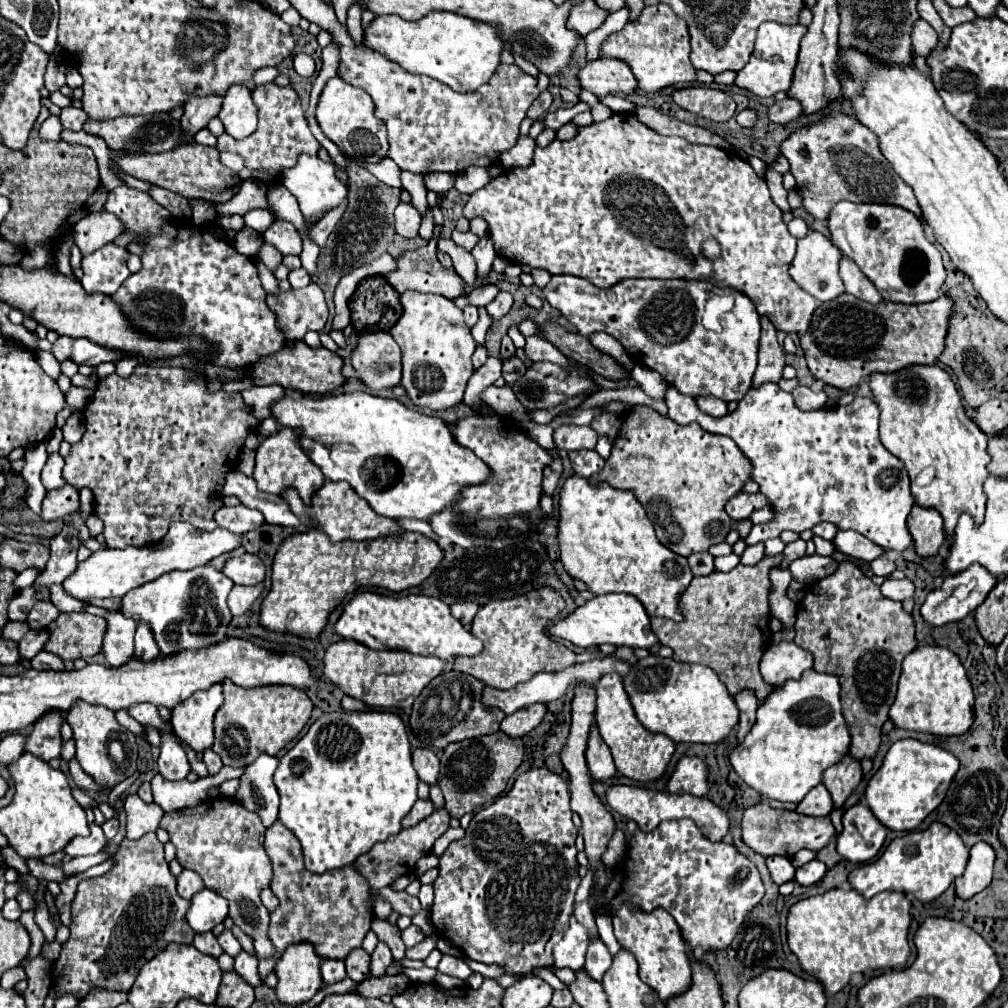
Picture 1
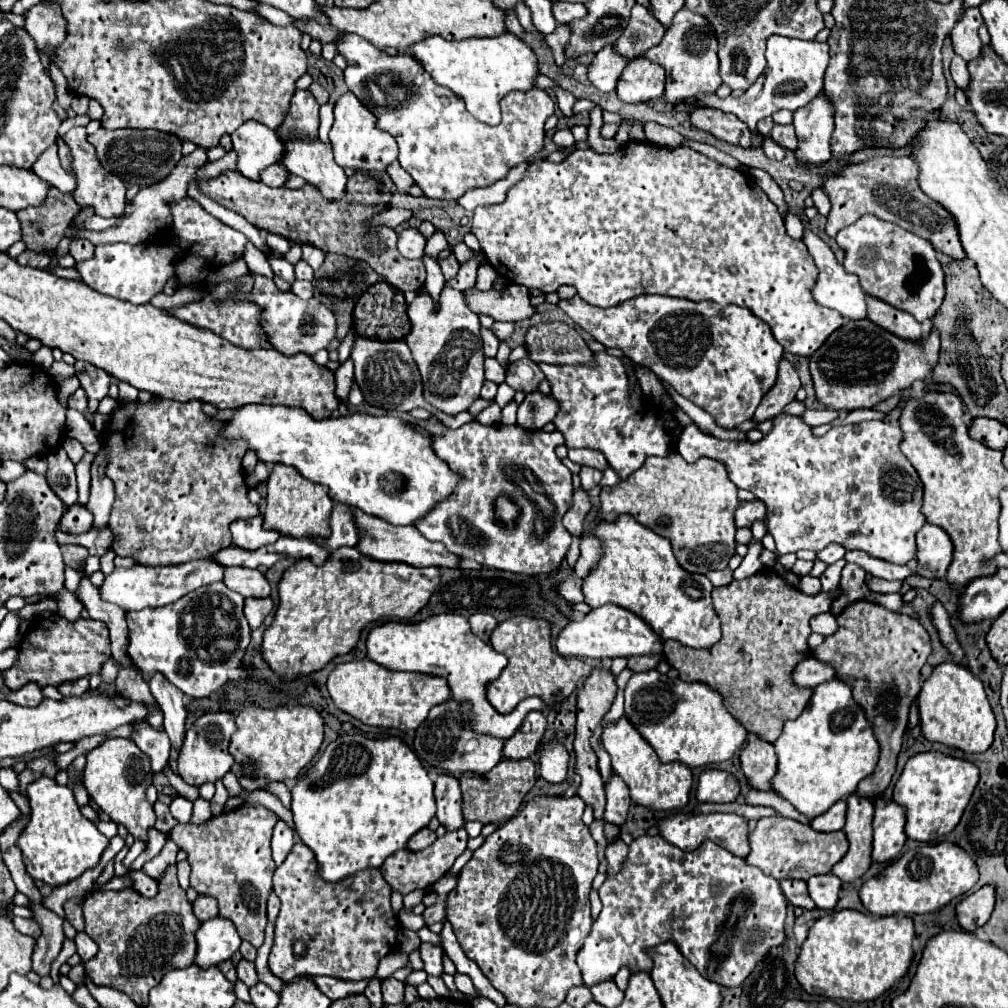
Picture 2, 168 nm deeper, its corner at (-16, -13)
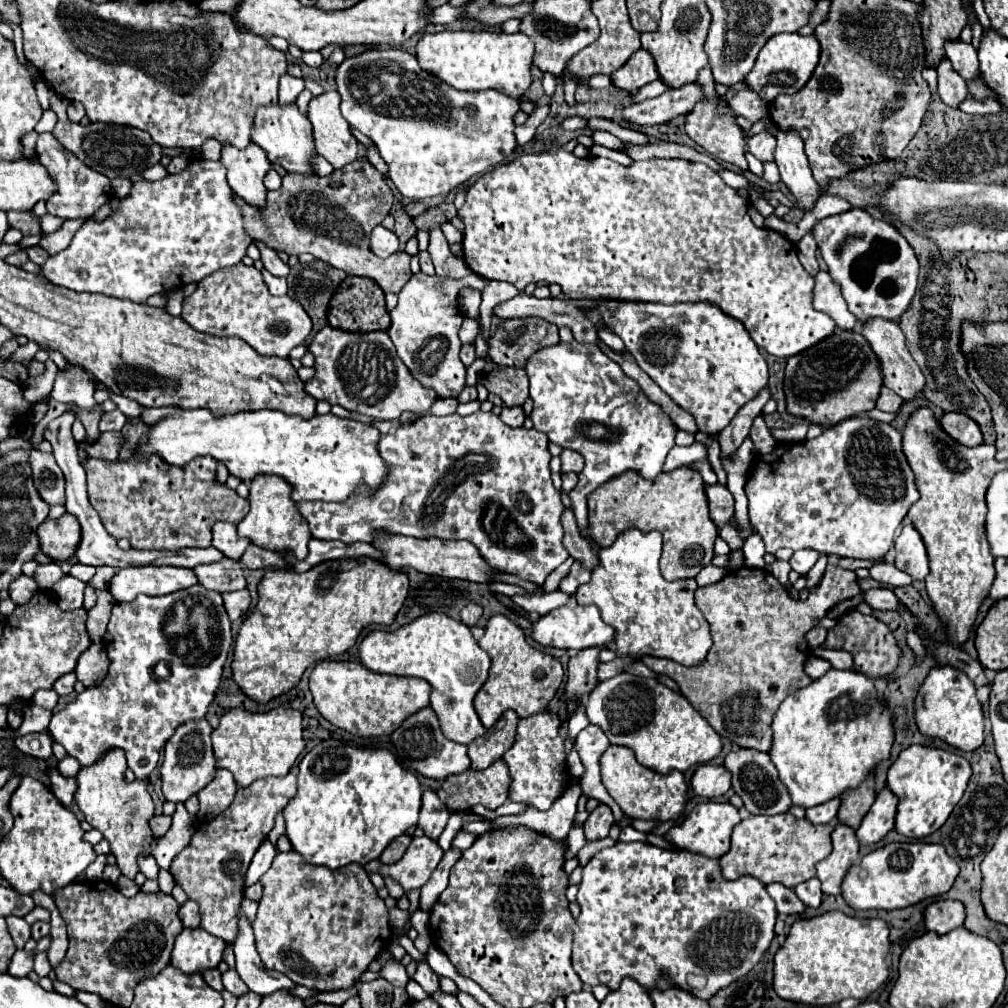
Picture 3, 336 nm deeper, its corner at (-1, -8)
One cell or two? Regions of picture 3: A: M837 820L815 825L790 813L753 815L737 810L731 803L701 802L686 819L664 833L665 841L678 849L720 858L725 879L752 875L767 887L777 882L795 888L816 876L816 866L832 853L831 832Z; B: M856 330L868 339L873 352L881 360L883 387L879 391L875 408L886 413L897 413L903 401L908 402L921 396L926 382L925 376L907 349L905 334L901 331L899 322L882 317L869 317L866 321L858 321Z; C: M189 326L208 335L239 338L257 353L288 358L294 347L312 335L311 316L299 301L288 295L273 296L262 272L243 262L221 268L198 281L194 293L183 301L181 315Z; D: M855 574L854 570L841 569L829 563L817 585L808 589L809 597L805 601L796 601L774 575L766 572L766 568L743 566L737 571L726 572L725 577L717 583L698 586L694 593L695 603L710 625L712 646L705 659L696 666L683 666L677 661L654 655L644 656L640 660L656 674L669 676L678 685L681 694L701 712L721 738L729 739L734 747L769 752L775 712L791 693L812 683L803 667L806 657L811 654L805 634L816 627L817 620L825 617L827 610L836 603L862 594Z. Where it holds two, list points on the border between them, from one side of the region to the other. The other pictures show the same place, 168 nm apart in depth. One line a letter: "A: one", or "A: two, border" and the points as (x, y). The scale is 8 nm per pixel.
A: two, border (743, 815), (741, 820), (732, 829), (730, 846), (719, 857)
B: two, border (883, 385), (887, 386), (904, 400)
C: one
D: one

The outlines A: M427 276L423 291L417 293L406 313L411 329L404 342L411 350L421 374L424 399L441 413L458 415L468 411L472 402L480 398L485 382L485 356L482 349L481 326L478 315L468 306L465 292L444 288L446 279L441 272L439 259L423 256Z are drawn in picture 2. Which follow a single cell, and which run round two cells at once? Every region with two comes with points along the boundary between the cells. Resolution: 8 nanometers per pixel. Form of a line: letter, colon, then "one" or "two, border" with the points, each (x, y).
A: two, border (443, 287), (435, 298), (424, 290)

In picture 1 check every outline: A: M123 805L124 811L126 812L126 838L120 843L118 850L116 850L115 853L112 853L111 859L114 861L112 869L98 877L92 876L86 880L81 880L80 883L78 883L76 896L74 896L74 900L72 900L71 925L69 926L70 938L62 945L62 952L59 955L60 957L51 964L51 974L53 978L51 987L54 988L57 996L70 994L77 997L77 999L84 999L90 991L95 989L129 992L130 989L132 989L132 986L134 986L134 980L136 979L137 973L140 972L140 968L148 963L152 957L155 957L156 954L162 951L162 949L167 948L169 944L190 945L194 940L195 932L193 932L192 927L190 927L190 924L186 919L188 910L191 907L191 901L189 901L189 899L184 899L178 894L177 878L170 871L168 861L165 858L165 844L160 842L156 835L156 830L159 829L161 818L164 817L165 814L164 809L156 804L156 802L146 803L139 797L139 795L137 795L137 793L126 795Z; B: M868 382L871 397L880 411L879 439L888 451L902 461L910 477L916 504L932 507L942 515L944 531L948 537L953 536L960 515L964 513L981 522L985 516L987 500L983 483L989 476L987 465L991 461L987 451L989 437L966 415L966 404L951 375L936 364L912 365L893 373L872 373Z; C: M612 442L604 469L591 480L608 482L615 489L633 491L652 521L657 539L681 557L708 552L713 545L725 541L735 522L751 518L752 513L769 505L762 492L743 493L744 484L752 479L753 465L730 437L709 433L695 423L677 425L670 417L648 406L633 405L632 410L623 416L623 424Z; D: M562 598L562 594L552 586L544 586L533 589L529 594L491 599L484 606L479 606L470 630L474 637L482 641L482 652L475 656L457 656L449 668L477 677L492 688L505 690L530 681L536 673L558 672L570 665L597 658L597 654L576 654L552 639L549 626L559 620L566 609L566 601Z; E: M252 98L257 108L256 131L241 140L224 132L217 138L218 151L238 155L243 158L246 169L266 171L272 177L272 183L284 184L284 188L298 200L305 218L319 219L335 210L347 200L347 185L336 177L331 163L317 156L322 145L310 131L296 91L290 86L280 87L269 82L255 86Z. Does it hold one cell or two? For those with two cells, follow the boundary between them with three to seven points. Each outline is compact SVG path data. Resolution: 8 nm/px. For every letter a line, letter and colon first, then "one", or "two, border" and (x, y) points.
A: two, border (155, 832), (148, 831), (135, 839), (126, 838)
B: one
C: two, border (742, 492), (737, 492), (724, 506), (725, 512), (734, 522)
D: one
E: two, border (316, 156), (303, 153), (294, 164), (280, 175), (279, 181)

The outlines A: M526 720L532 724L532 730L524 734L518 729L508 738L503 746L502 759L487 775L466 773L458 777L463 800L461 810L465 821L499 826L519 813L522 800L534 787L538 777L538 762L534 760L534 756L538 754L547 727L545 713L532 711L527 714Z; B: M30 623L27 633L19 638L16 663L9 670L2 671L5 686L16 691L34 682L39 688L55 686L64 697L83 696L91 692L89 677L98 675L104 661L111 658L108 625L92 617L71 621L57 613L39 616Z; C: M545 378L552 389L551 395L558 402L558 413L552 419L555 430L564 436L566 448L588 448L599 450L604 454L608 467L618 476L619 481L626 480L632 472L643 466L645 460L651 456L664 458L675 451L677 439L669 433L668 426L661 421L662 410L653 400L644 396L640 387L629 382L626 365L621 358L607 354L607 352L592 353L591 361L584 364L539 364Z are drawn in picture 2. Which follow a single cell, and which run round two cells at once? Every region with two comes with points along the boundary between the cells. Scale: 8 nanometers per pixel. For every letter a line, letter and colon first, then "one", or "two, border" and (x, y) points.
A: two, border (533, 758), (517, 759), (502, 759)
B: two, border (88, 677), (84, 676), (64, 681), (57, 687)
C: one

